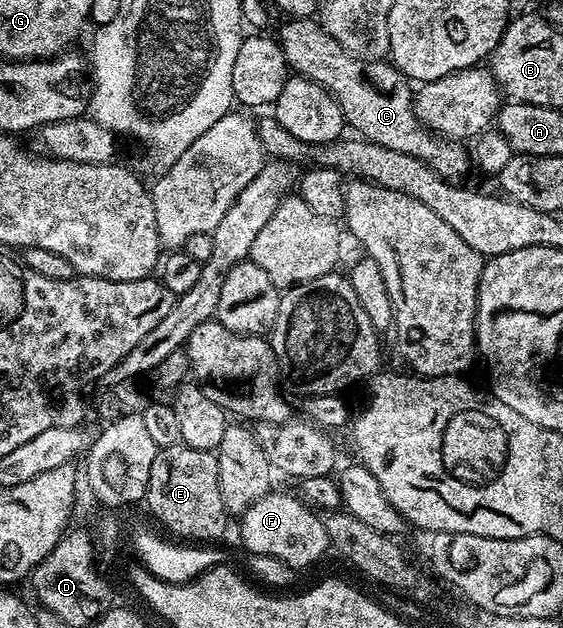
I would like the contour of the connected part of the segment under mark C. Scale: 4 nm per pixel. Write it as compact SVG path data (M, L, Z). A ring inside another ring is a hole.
M286 19L276 32L279 49L286 65L297 76L308 81L314 81L322 89L327 89L334 102L342 112L345 124L355 129L359 138L376 143L380 147L388 147L392 151L400 151L404 155L412 155L447 179L462 179L466 172L472 169L472 157L469 152L461 149L459 142L447 139L421 124L414 116L414 99L407 78L402 76L399 69L394 68L389 60L379 59L365 65L359 58L350 56L341 49L334 39L328 36L321 27L310 19Z

